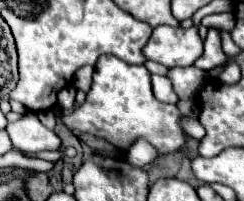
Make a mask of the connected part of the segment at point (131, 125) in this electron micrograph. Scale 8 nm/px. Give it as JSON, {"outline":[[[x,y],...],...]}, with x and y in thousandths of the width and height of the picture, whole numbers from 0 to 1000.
{"outline":[[[414,274],[389,323],[381,423],[357,463],[357,502],[324,522],[299,562],[262,572],[246,537],[225,572],[275,622],[283,652],[332,652],[389,682],[414,682],[496,751],[520,751],[545,692],[602,692],[660,771],[709,761],[750,731],[758,662],[734,632],[734,542],[725,522],[660,512],[627,483],[619,453],[619,363],[586,323],[529,323],[471,274]]]}

